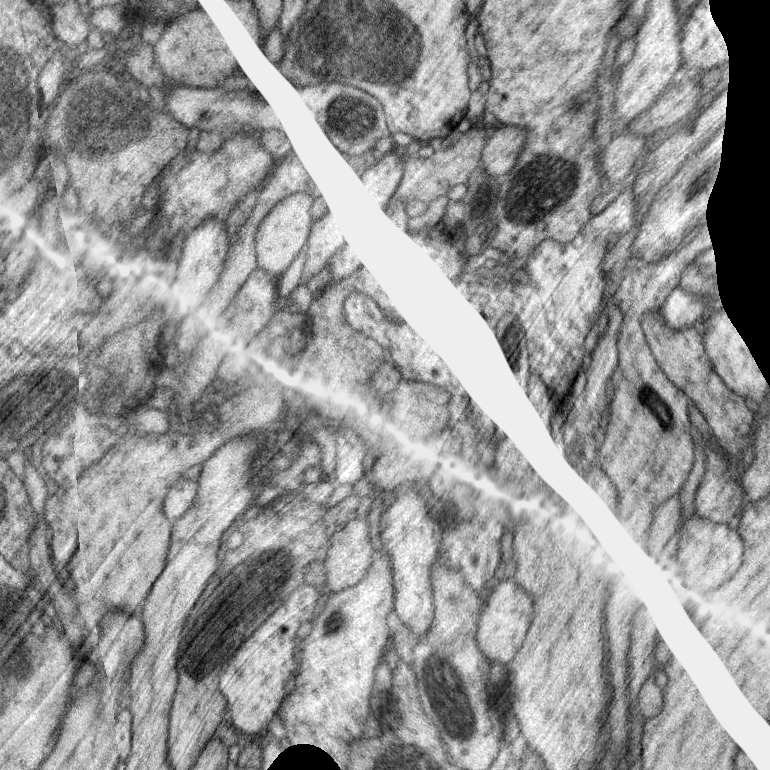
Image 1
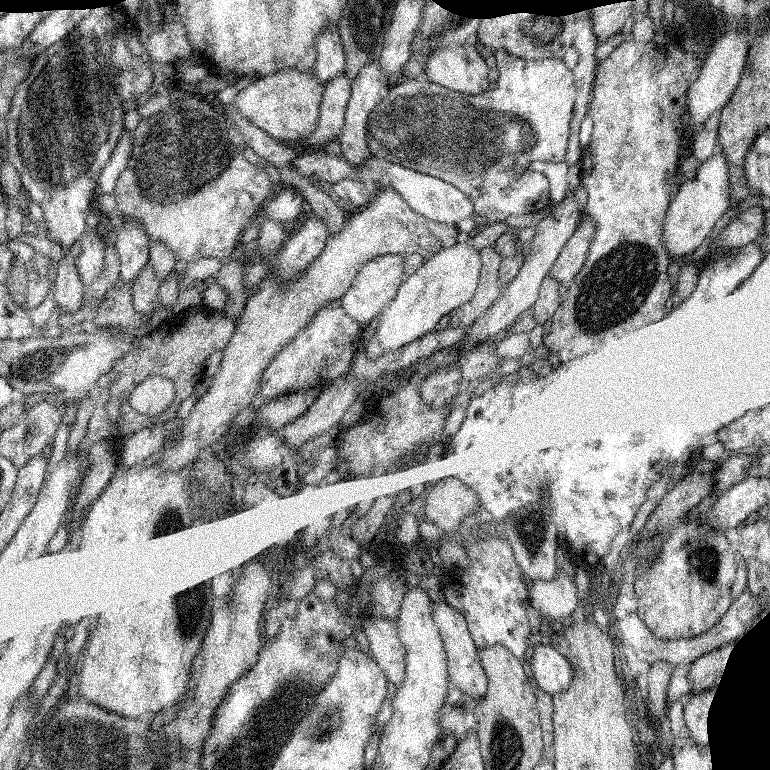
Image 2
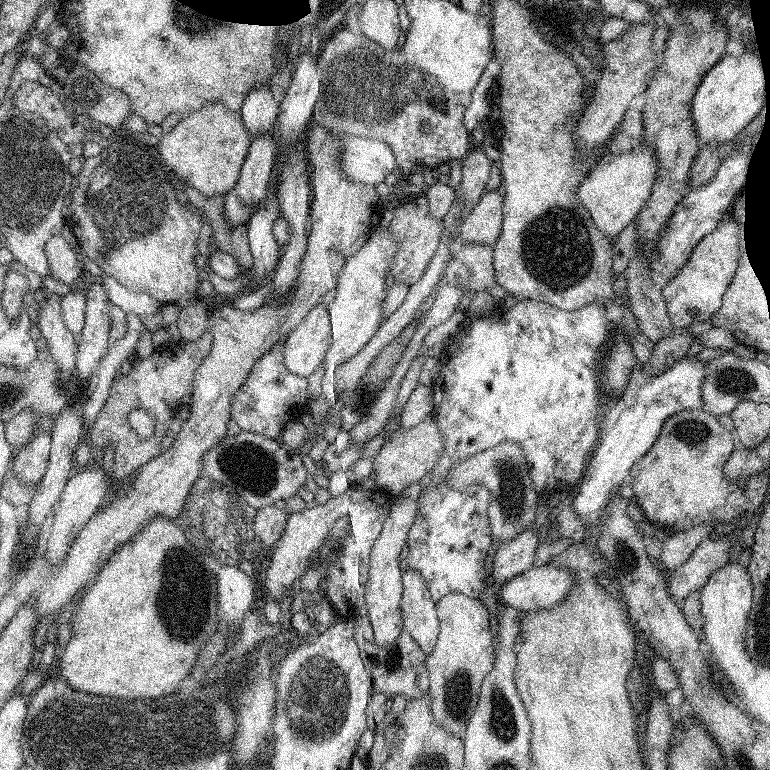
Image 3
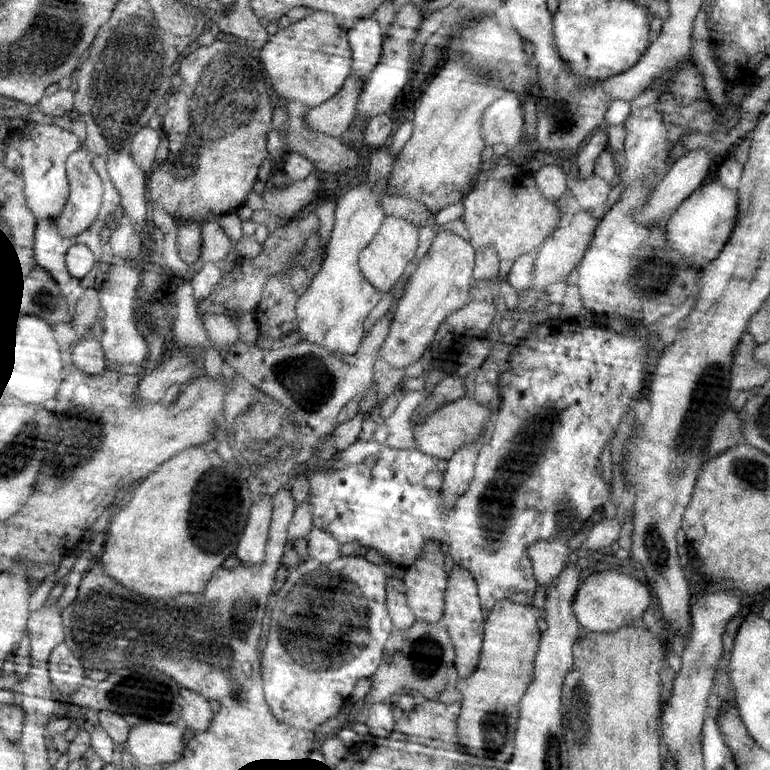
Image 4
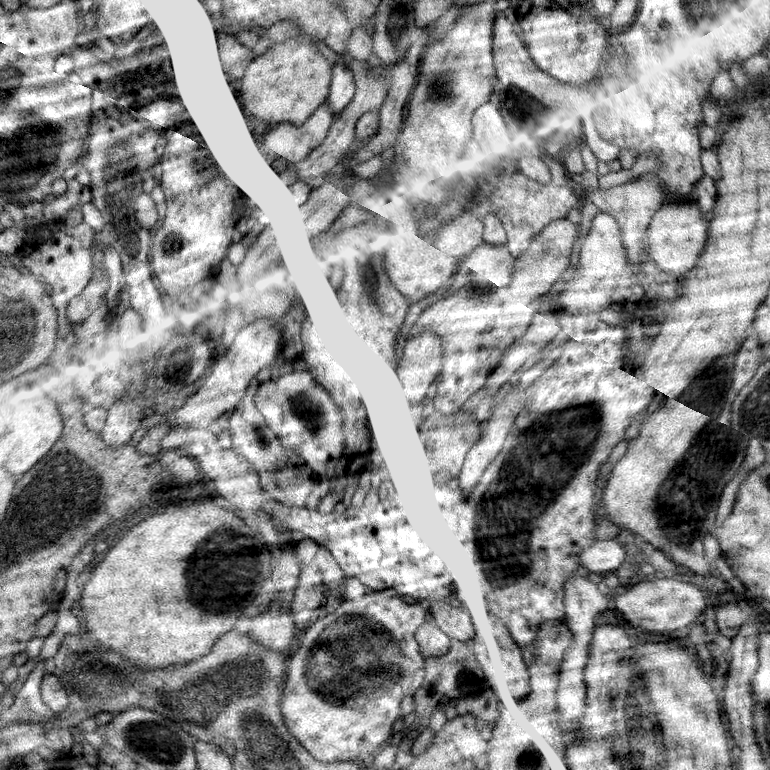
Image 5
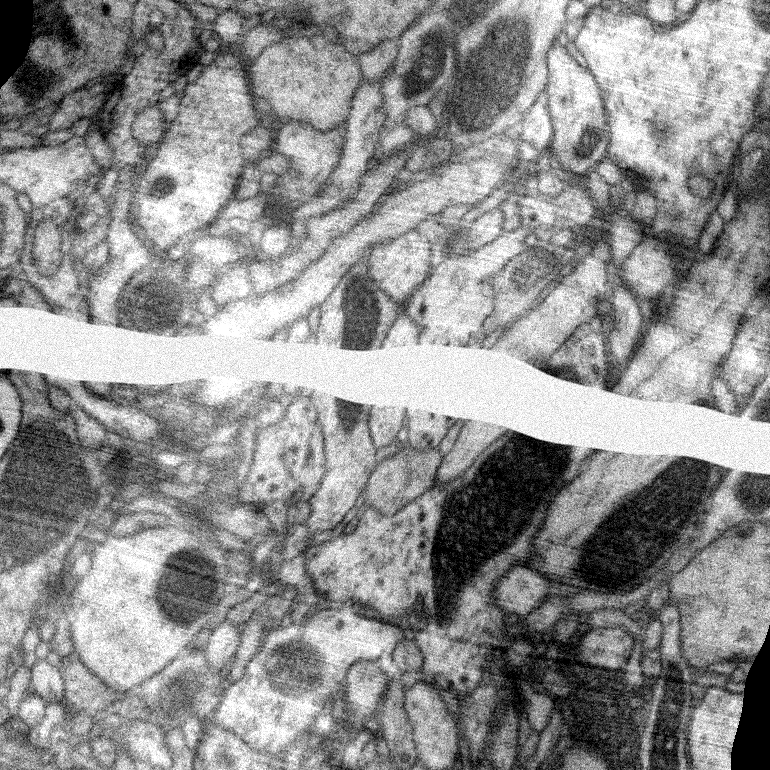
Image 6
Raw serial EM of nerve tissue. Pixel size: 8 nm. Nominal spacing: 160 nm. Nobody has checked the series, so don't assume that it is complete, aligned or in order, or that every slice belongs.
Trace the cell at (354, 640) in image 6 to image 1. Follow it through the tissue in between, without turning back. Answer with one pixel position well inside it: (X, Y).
(254, 681)

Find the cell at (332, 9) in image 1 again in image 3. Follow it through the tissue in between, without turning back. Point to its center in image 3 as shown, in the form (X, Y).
(355, 85)

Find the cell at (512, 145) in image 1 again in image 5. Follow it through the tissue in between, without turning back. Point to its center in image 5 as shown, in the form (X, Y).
(546, 258)

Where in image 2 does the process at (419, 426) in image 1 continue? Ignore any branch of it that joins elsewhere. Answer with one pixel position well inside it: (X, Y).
(450, 500)

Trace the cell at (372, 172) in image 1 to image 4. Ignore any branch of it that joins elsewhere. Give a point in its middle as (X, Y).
(441, 284)

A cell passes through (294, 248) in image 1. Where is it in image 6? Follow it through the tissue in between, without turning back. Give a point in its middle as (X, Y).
(401, 266)

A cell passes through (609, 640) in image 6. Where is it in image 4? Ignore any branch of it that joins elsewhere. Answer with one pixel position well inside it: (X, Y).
(608, 600)

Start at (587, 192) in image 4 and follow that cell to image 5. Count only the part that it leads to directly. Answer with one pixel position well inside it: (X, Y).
(629, 206)

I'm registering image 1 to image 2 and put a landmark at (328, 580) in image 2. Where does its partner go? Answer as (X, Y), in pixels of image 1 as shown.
(305, 499)

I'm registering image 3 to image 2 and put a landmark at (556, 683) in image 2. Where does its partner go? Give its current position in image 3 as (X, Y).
(516, 603)

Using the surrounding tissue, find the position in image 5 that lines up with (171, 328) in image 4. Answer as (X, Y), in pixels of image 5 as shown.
(189, 376)

